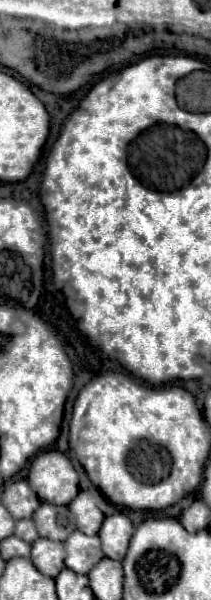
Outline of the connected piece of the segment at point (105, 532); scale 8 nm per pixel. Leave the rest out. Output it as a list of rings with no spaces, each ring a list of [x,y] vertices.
[[[114,513],[104,519],[100,527],[100,541],[102,541],[102,551],[106,557],[122,561],[132,537],[132,523],[126,515]]]

